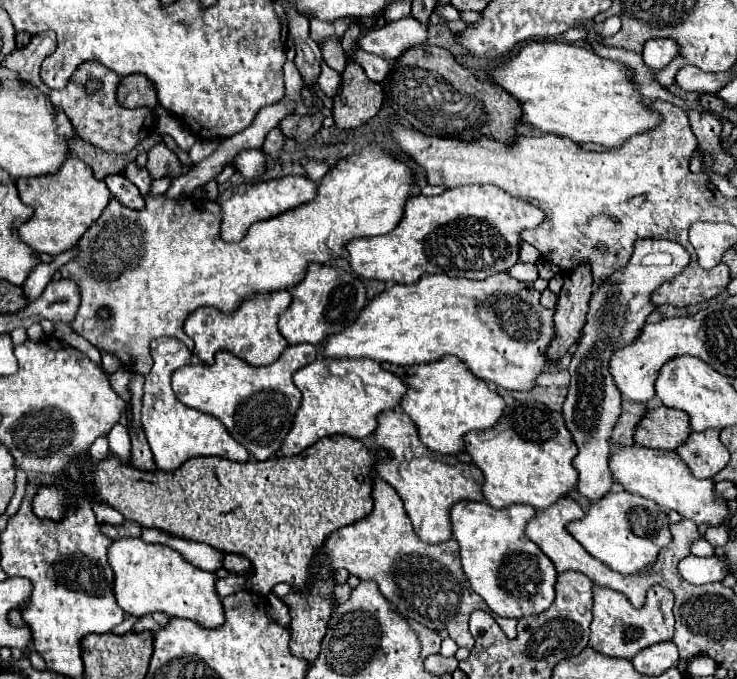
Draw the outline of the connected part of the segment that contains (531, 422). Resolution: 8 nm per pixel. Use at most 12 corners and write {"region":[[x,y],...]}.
{"region":[[508,406],[466,434],[492,508],[544,510],[578,482],[562,414]]}

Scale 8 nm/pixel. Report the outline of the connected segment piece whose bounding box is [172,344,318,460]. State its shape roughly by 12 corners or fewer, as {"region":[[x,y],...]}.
{"region":[[288,346],[270,366],[218,352],[174,372],[186,406],[218,418],[256,460],[280,454],[318,358]]}

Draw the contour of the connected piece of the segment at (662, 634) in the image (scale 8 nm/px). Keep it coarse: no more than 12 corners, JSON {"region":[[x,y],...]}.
{"region":[[594,586],[590,648],[610,658],[672,640],[674,596],[644,608]]}

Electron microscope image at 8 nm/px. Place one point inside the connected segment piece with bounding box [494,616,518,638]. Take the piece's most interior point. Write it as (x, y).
(508, 625)

